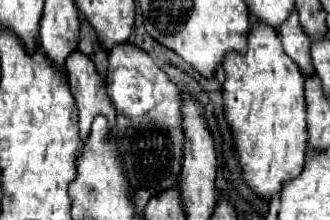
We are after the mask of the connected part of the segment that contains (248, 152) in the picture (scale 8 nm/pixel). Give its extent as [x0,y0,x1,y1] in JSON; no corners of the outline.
[222,21,308,199]

